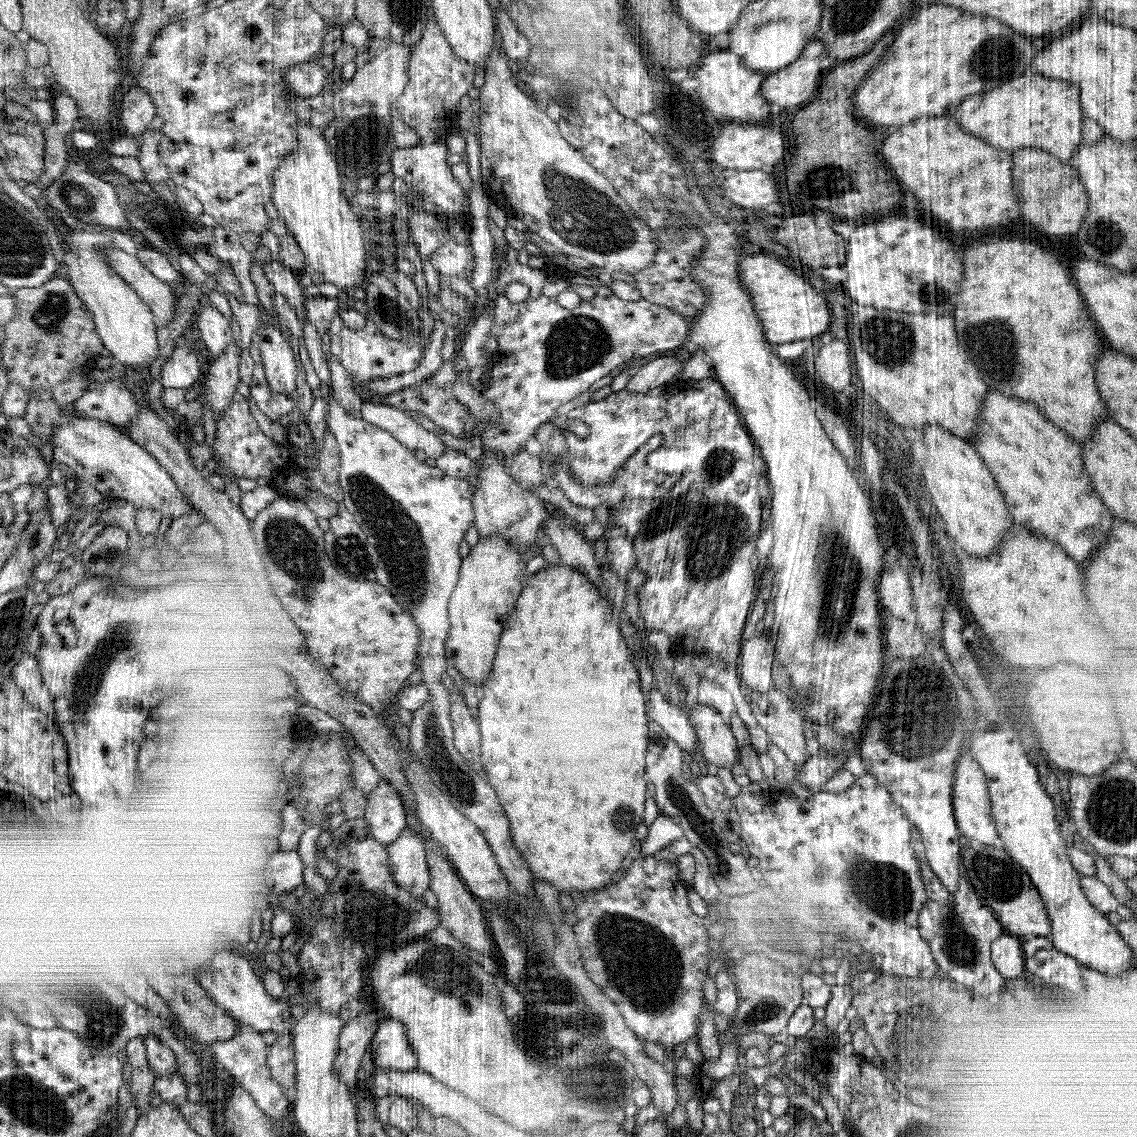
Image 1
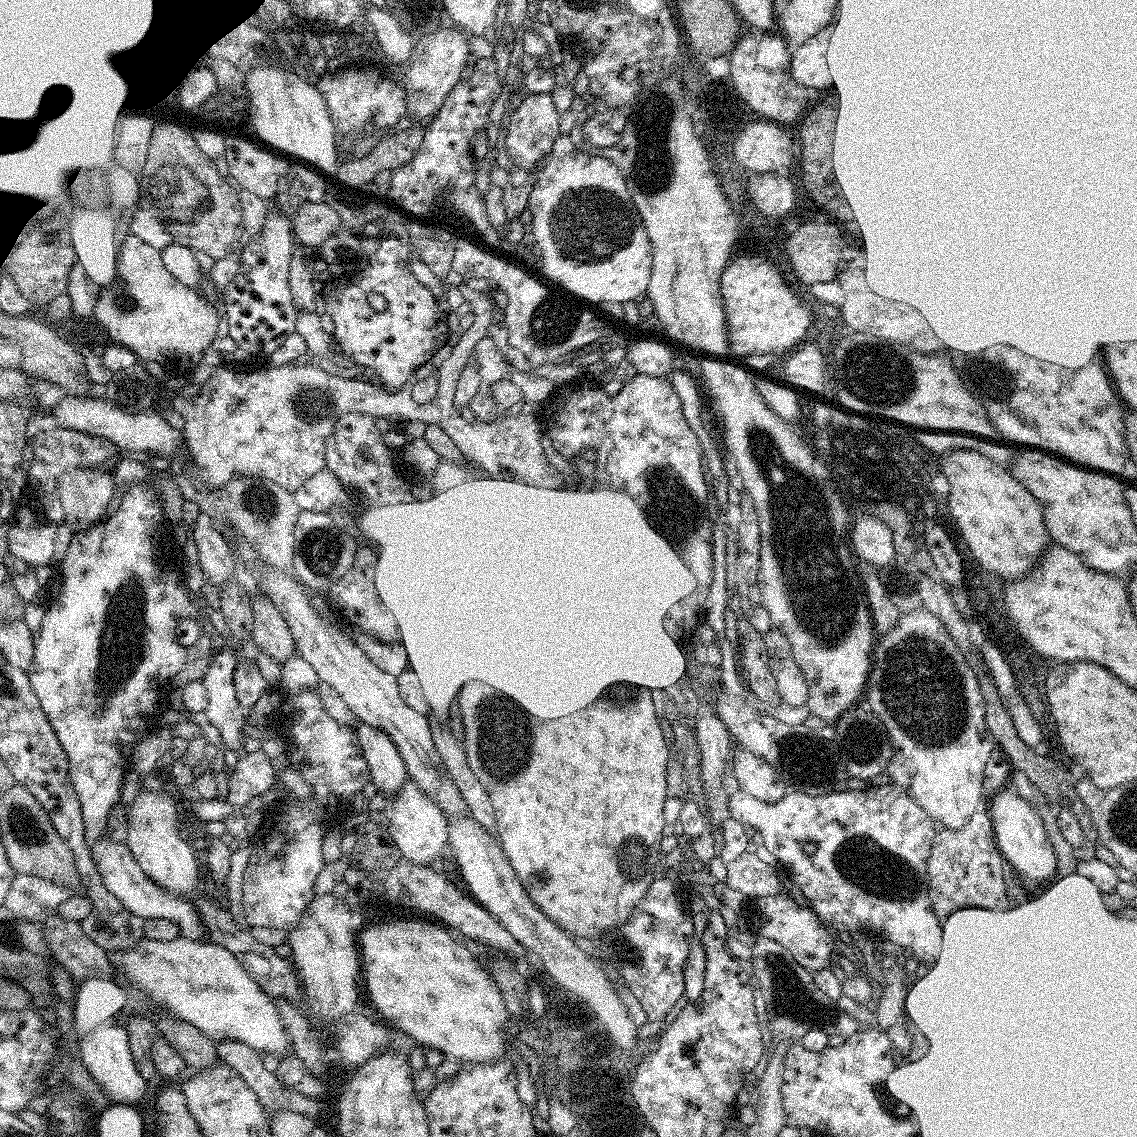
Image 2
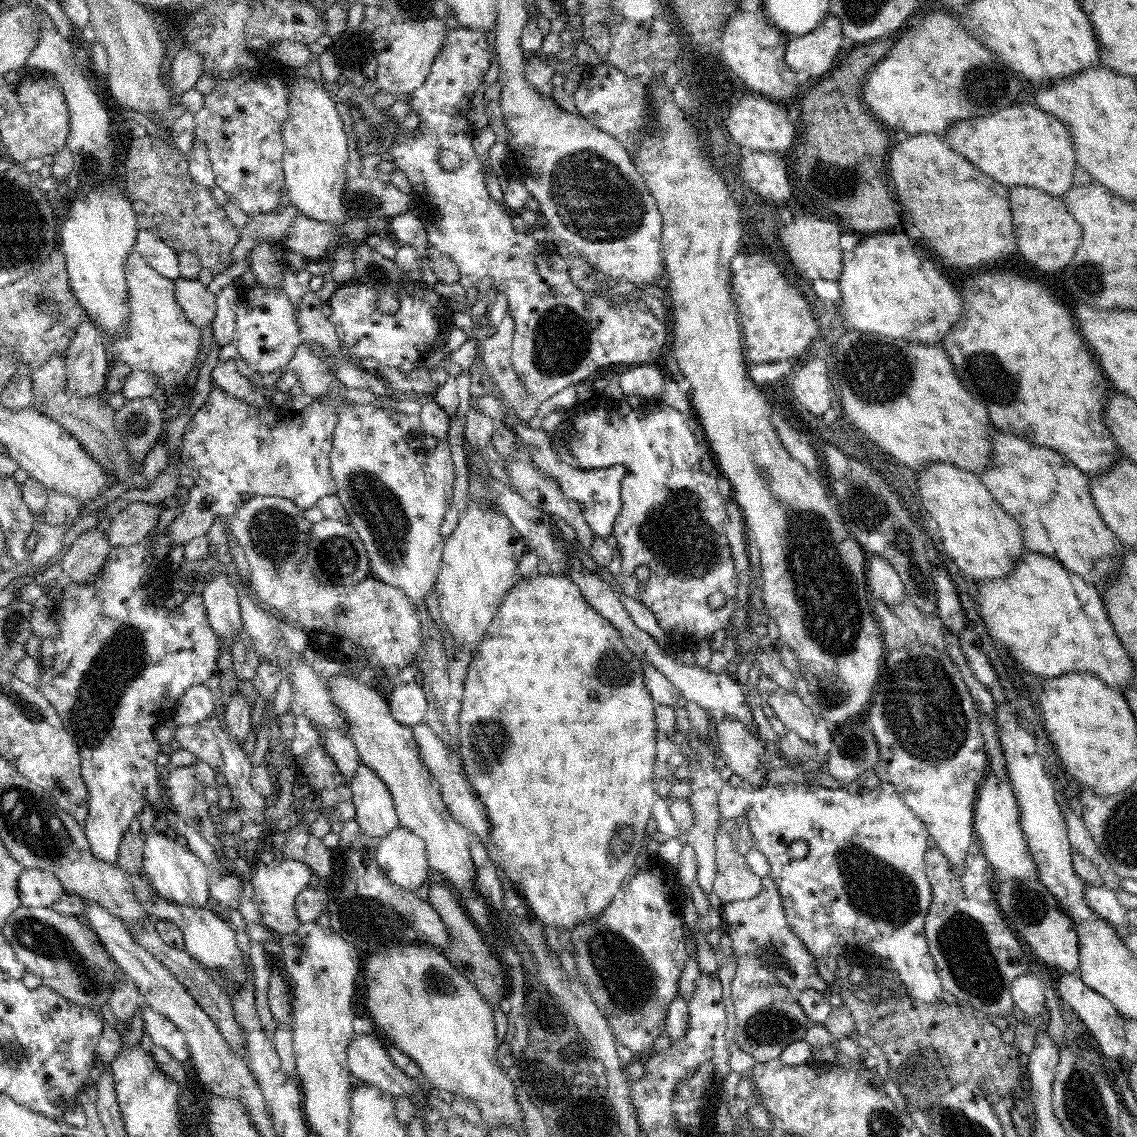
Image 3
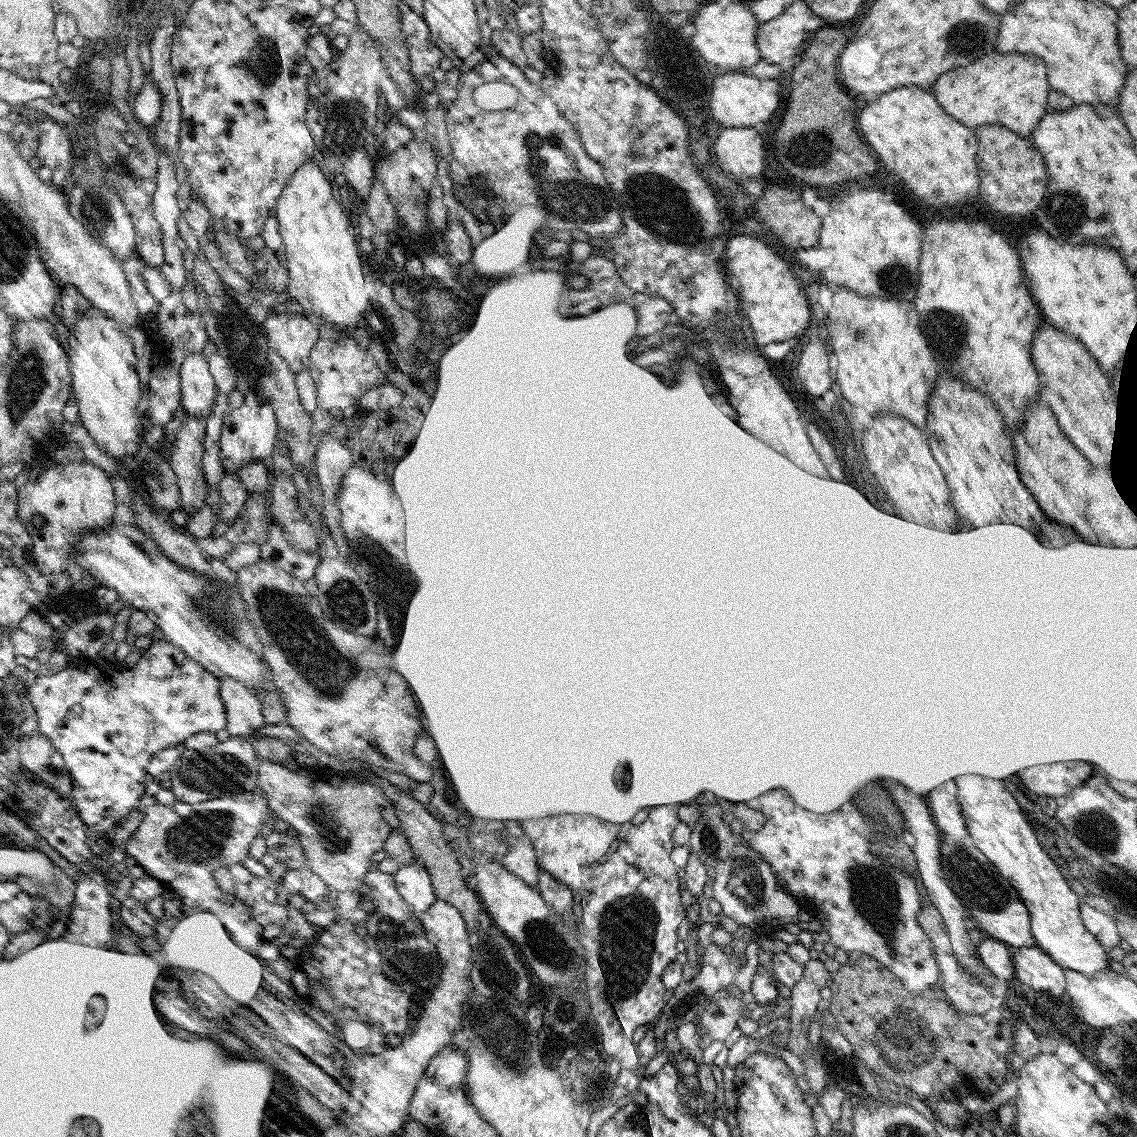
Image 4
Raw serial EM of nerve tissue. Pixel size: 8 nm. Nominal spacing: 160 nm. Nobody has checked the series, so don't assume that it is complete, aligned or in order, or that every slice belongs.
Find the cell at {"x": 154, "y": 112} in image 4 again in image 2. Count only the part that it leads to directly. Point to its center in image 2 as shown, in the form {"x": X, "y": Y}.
{"x": 202, "y": 85}

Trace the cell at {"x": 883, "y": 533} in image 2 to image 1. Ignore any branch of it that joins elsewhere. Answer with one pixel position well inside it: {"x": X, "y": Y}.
{"x": 896, "y": 596}

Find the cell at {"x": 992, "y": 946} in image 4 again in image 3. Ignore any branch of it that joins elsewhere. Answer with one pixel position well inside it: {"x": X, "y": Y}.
{"x": 1028, "y": 995}

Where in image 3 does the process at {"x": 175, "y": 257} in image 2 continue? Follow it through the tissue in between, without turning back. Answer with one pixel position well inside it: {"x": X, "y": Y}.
{"x": 198, "y": 302}

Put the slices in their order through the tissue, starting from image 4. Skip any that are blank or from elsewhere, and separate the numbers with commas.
4, 1, 3, 2

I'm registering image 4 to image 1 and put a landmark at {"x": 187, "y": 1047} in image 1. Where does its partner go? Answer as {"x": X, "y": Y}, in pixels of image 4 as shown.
{"x": 174, "y": 1021}

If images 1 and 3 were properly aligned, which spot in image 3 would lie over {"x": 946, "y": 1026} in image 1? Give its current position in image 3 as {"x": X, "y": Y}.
{"x": 962, "y": 1062}

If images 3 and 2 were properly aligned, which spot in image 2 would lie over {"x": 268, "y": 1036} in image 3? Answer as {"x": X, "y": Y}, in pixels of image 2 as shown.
{"x": 265, "y": 1036}

